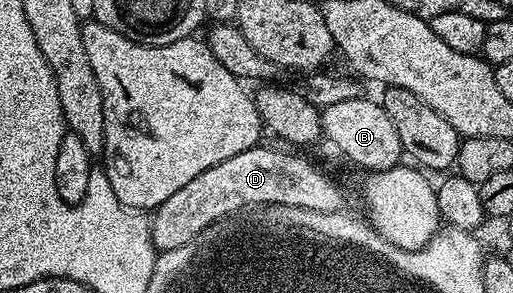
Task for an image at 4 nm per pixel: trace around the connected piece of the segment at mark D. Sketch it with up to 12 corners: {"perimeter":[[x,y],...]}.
{"perimeter":[[259,144],[200,172],[152,214],[167,252],[242,203],[344,206],[301,153]]}

